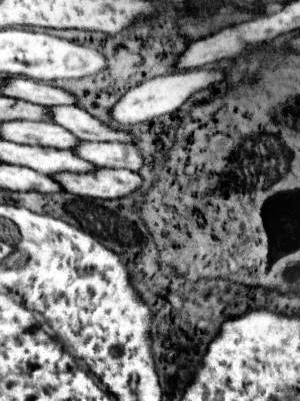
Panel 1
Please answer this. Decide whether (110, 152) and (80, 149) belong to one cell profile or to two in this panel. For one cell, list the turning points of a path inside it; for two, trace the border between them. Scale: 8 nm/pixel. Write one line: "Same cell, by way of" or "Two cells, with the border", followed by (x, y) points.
Same cell, by way of (95, 152)

